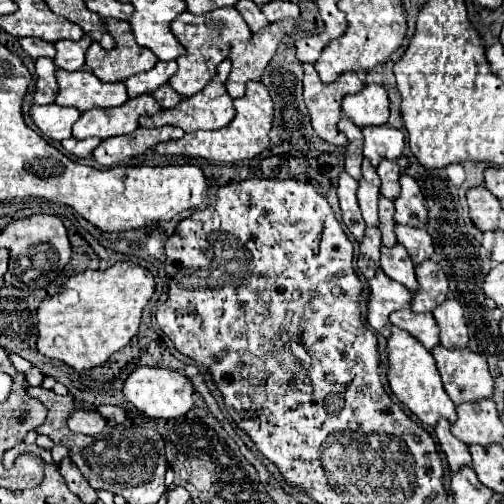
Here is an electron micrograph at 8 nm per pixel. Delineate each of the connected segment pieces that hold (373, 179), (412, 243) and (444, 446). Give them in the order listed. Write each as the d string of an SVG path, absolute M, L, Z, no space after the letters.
M363 158L363 176L359 180L359 190L357 190L357 202L359 202L359 210L363 214L363 220L367 226L377 226L379 218L377 218L377 202L379 202L379 186L381 180L377 176L377 170L371 166L371 162L367 162L367 158Z
M395 226L397 242L403 244L413 260L413 264L423 262L433 254L433 240L425 228L413 228L413 226Z
M439 418L437 426L435 426L435 434L437 434L441 452L445 454L447 464L449 464L451 470L459 470L461 466L471 464L471 454L469 454L467 444L459 442L459 440L451 434L451 426L449 426L449 422L447 422L445 418Z

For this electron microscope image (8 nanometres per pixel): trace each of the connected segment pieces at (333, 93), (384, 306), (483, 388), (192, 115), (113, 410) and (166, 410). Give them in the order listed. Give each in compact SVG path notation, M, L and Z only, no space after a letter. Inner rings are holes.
M303 64L303 98L305 98L305 106L309 110L309 116L311 116L311 126L313 130L329 144L335 144L335 146L347 146L347 138L345 134L337 128L337 122L341 118L341 98L345 94L355 94L357 90L363 88L363 82L359 80L359 76L355 72L343 72L335 82L331 84L325 84L321 82L321 78L317 76L313 64Z
M383 270L375 272L375 278L369 280L369 300L367 300L367 322L371 328L381 332L385 338L389 336L387 324L389 314L411 304L411 292L403 288L399 282L387 278Z
M441 344L431 350L431 356L435 358L443 386L455 404L493 396L493 376L489 374L483 356L469 348L447 350Z
M223 60L219 66L217 66L217 74L215 78L211 78L211 82L195 96L189 96L189 98L183 98L179 102L179 106L171 108L171 110L159 110L157 114L153 116L143 116L139 118L139 126L143 128L159 128L159 126L177 126L177 128L183 128L185 132L197 132L197 130L219 130L223 126L227 126L227 122L233 120L235 116L235 110L233 110L233 98L225 92L225 80L229 76L229 70L231 70L231 62L229 60Z
M97 406L95 412L99 412L105 420L113 420L117 424L125 422L125 412L119 406Z
M149 366L135 368L127 376L127 380L123 384L123 396L127 402L131 402L147 418L179 418L185 412L189 412L195 402L193 384L187 376L183 376L177 370L149 368Z

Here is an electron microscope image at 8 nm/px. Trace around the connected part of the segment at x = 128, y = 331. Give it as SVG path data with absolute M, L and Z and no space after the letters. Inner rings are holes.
M117 262L105 272L101 270L85 270L81 274L71 276L65 284L63 290L45 298L41 306L37 308L37 352L51 358L59 360L77 372L91 370L95 366L101 366L109 360L113 352L119 348L127 346L129 340L137 334L139 322L141 322L141 312L145 304L149 302L151 294L155 290L153 276L149 270L131 264L131 262Z

